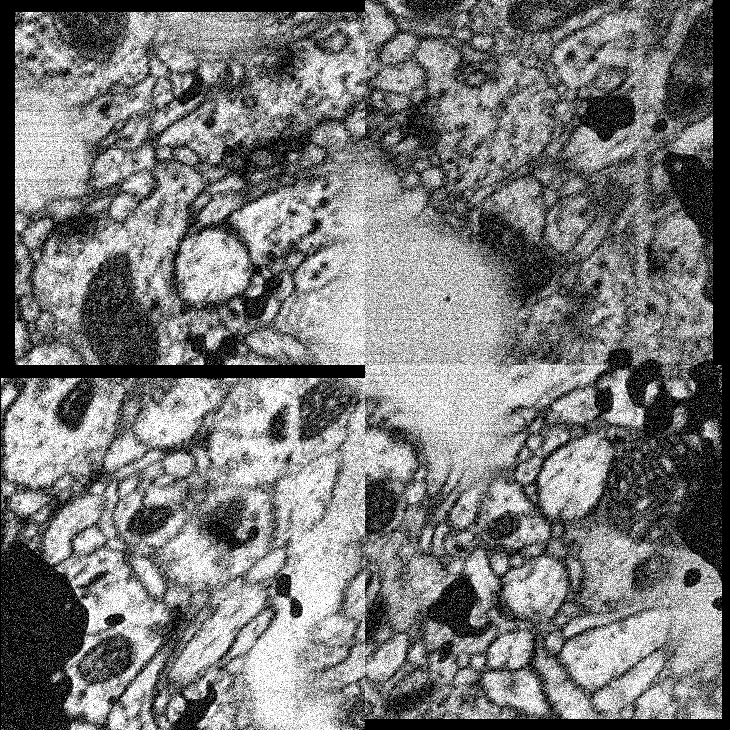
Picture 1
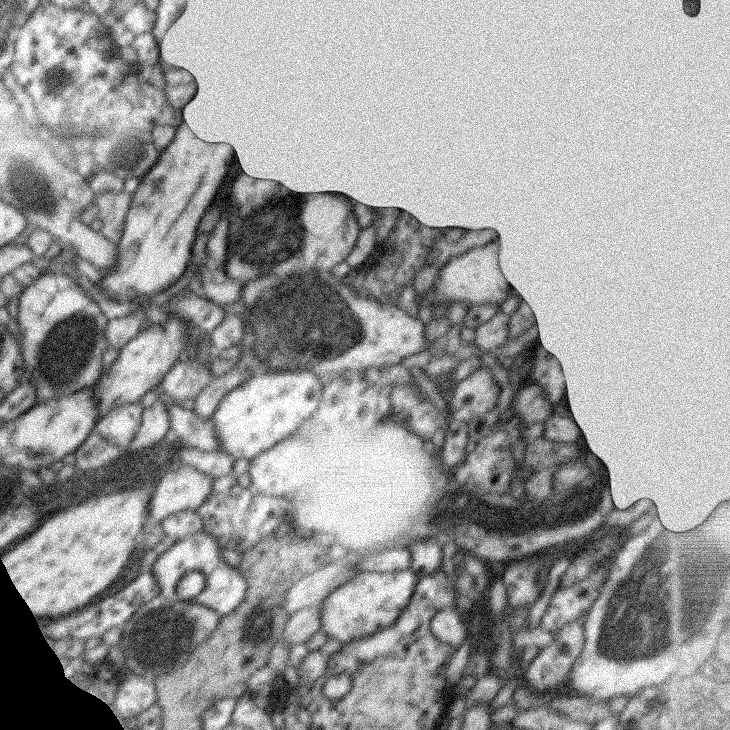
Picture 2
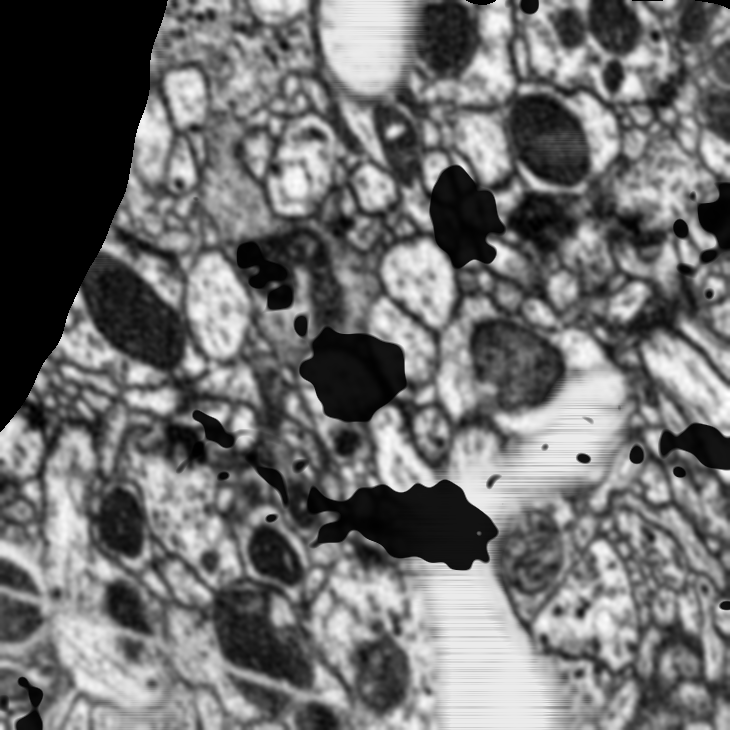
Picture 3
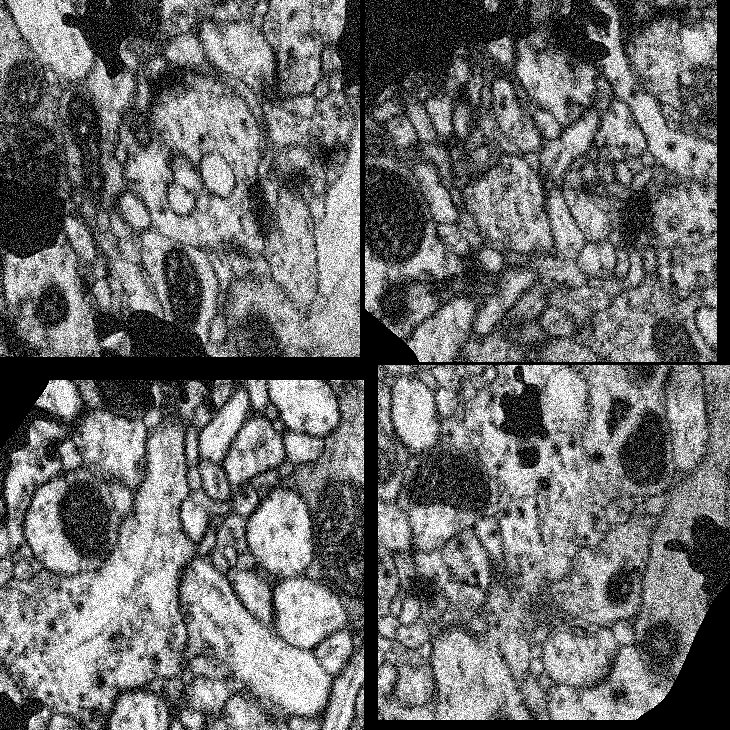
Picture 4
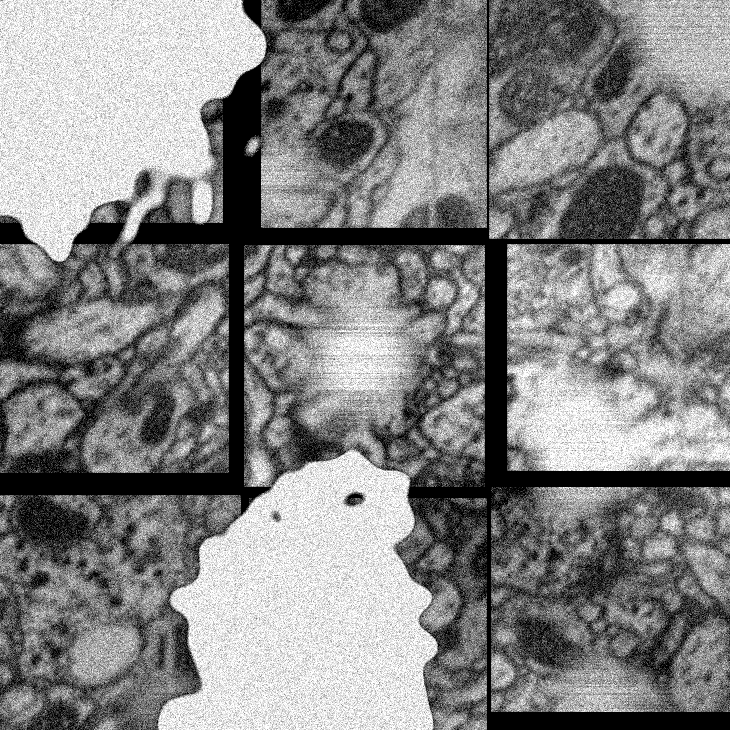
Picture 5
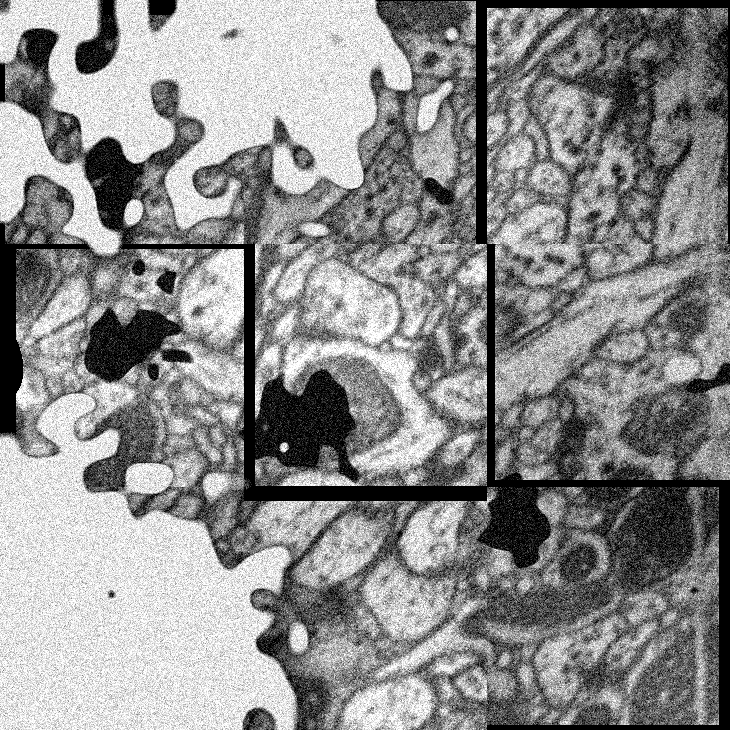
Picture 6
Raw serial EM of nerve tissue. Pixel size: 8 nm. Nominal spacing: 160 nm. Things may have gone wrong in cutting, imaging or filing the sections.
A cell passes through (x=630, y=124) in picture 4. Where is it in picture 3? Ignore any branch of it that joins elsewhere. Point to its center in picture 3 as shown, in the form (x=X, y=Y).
(x=656, y=546)

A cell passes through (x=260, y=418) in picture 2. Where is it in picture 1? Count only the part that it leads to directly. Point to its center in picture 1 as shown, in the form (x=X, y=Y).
(x=572, y=479)

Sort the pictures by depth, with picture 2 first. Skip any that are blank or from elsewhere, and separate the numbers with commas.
2, 6, 3, 5, 4, 1

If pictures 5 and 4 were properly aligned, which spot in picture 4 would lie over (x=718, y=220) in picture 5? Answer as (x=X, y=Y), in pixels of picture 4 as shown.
(x=247, y=74)

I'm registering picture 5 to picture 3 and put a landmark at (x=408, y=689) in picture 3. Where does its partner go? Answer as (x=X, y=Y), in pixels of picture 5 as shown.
(x=129, y=573)

